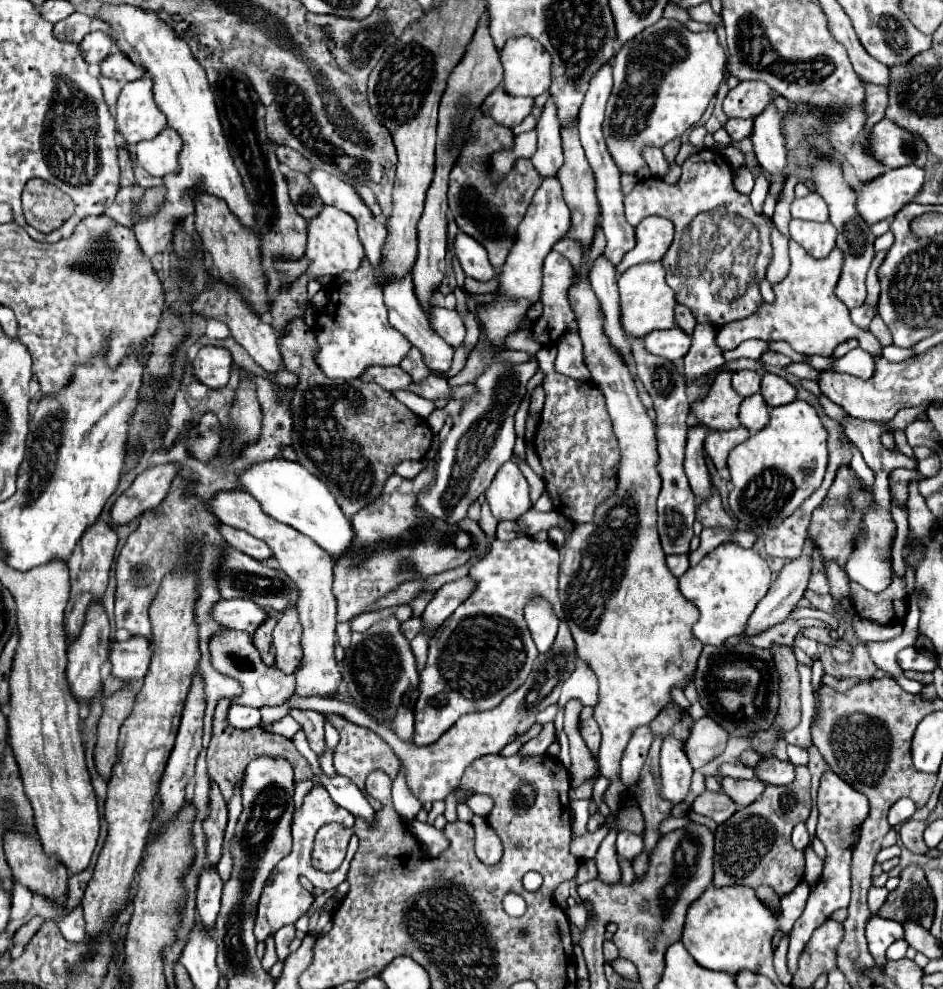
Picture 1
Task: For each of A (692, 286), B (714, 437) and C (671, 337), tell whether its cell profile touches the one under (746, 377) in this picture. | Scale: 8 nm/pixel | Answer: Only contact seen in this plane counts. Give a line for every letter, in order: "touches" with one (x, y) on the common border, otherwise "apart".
A: apart
B: apart
C: apart

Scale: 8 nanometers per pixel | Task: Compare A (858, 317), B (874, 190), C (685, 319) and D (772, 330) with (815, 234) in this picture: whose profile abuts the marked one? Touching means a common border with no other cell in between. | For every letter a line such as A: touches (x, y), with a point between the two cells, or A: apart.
A: apart
B: apart
C: apart
D: touches (809, 253)

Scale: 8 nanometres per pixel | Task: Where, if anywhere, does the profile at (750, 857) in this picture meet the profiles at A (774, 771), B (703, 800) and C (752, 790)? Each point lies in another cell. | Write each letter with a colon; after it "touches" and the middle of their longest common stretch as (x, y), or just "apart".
A: touches (784, 784)
B: touches (729, 817)
C: touches (754, 800)

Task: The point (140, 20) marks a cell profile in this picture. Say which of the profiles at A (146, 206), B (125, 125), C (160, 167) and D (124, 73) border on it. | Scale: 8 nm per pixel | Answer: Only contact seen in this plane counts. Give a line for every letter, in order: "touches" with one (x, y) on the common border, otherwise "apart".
A: touches (159, 209)
B: touches (154, 100)
C: touches (179, 151)
D: touches (130, 60)

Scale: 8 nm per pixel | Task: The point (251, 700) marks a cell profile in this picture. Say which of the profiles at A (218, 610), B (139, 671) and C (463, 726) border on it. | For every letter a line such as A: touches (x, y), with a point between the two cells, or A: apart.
A: touches (236, 629)
B: apart
C: touches (278, 704)

